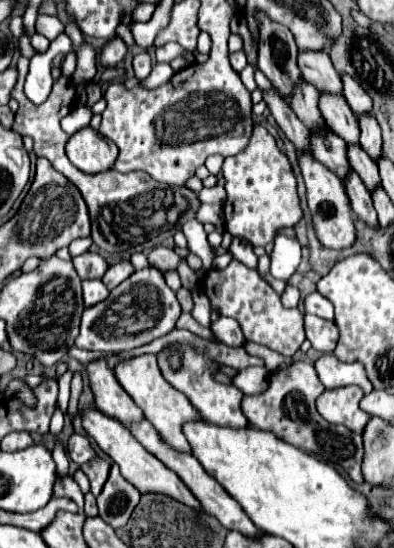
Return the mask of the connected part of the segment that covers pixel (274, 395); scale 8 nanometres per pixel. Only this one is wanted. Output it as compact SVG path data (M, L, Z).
M292 363L290 369L278 371L270 377L270 387L260 395L244 395L242 413L250 425L256 425L266 431L274 431L286 443L314 453L326 463L340 465L354 483L362 483L360 461L362 461L362 437L350 433L344 425L332 425L320 417L316 411L316 397L324 393L324 385L318 379L318 373L312 363Z

